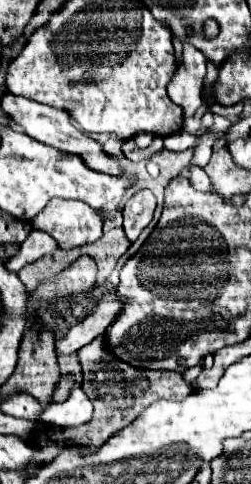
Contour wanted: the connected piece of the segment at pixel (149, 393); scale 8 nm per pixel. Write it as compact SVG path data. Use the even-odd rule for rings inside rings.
M98 335L94 341L90 341L86 347L78 351L78 361L82 367L82 389L90 397L94 405L94 415L90 423L80 425L78 429L42 429L42 425L36 427L34 443L40 447L42 453L38 453L38 463L46 463L54 457L54 445L70 445L80 443L88 445L90 449L100 447L114 431L120 431L128 423L132 423L142 409L146 409L150 403L158 399L174 399L182 401L186 395L192 393L192 387L182 379L180 373L174 371L156 371L156 369L136 369L130 363L116 357L108 343L106 335Z

